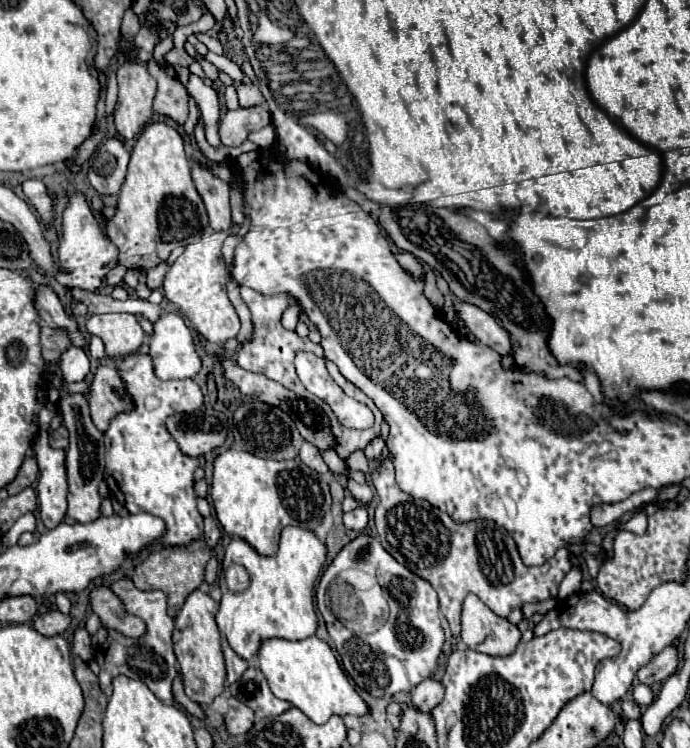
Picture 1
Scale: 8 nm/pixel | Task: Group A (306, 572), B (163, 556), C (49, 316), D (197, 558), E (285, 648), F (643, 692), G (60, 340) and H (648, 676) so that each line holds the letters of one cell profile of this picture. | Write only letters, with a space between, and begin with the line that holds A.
A
B D
C
E
F
G
H

